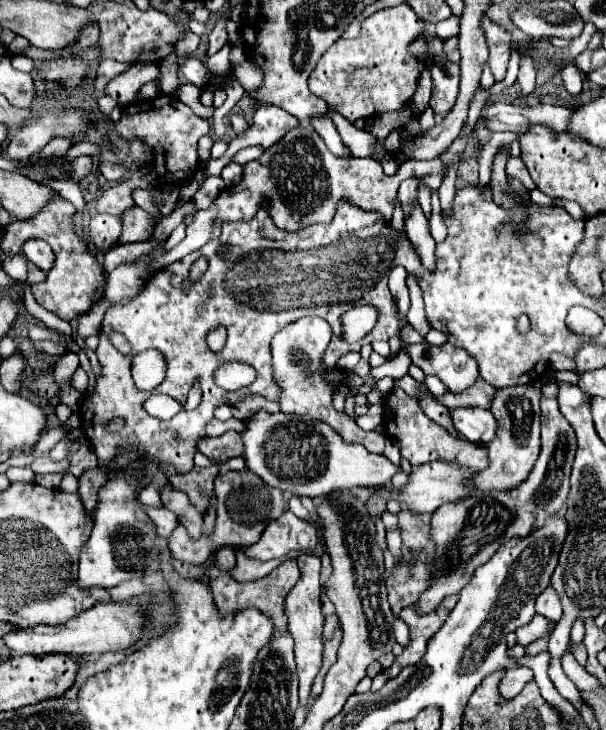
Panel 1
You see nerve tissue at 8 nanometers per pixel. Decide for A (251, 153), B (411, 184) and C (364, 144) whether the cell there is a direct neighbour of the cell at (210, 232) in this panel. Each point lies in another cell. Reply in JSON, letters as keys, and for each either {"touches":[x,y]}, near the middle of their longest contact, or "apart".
{"A":{"touches":[254,159]},"B":{"touches":[403,180]},"C":{"touches":[361,156]}}

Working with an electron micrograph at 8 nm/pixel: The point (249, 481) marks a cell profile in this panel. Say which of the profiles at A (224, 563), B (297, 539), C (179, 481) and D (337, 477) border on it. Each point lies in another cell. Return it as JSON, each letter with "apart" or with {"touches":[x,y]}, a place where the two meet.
{"A":{"touches":[223,545]},"B":{"touches":[264,529]},"C":{"touches":[213,489]},"D":{"touches":[265,482]}}

